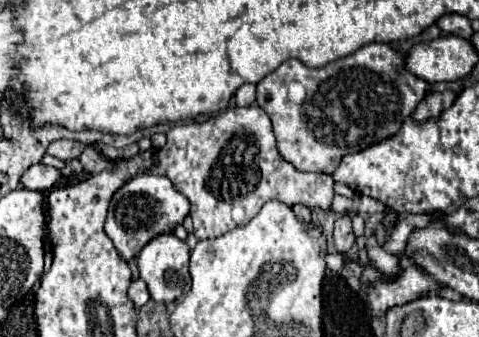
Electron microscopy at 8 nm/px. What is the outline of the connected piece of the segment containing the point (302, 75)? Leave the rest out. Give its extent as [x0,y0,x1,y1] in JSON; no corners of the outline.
[257,44,429,174]

